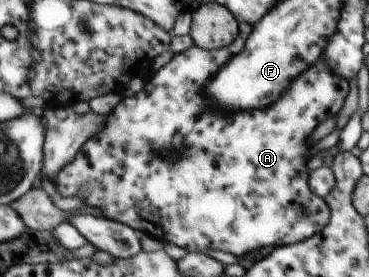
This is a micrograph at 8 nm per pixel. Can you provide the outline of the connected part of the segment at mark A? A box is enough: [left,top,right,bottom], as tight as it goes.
[52,22,349,257]

